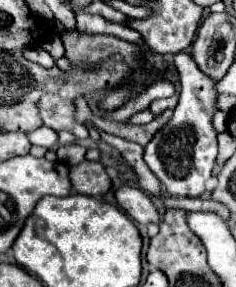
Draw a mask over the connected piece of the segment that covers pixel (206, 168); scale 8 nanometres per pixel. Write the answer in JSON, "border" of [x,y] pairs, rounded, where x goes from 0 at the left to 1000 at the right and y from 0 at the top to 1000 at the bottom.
{"border":[[[750,185],[742,233],[767,254],[758,359],[716,429],[614,505],[606,554],[716,679],[843,686],[869,672],[869,638],[894,617],[919,554],[919,463],[903,456],[903,401],[928,359],[928,282],[886,275],[886,261],[869,261],[835,220],[818,220],[809,185]]]}

